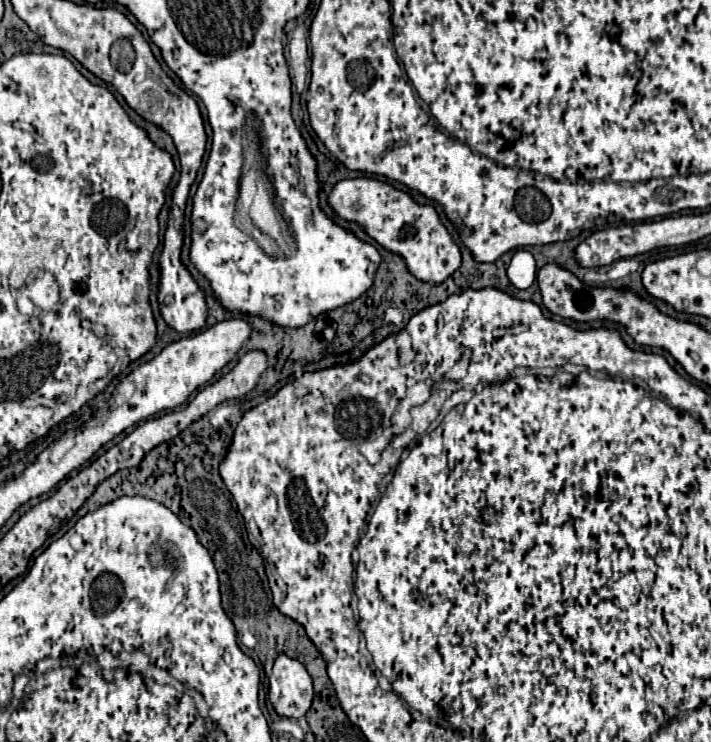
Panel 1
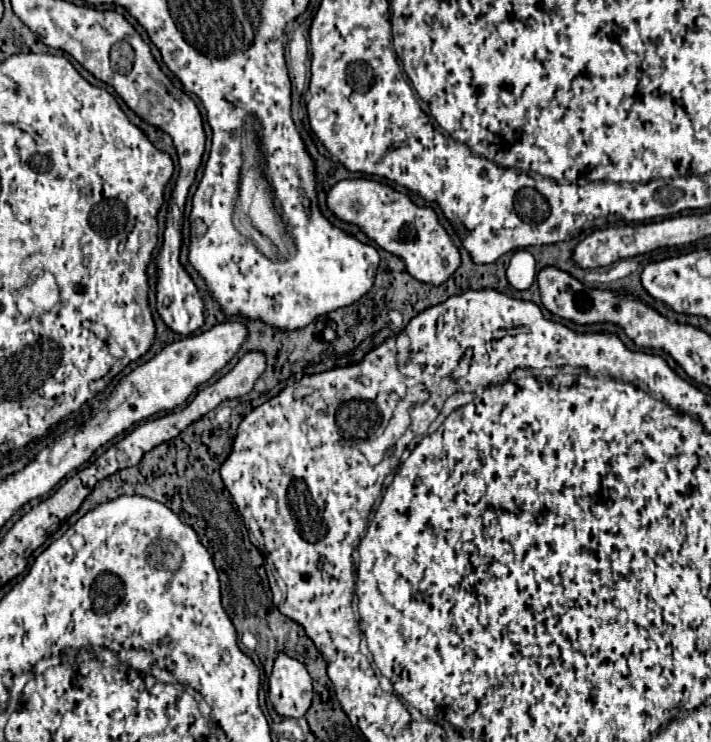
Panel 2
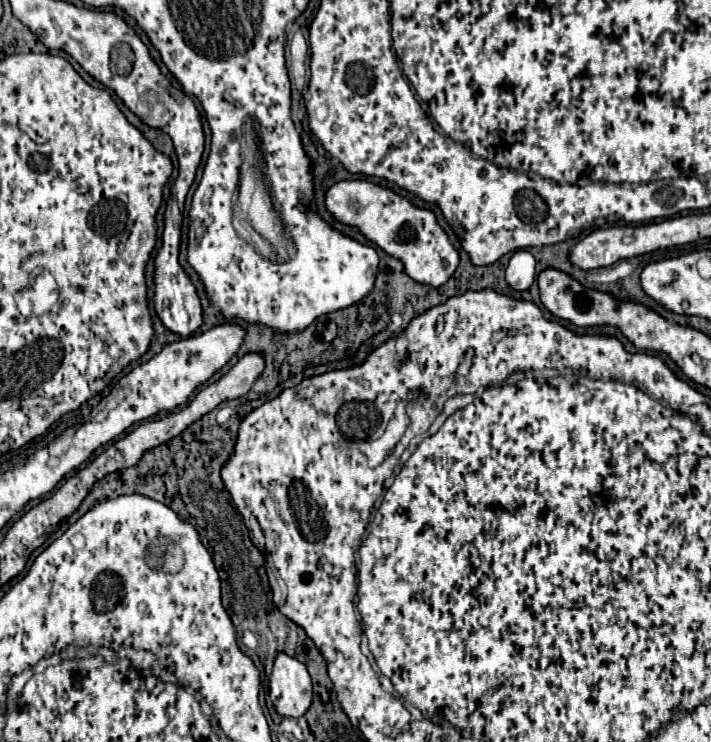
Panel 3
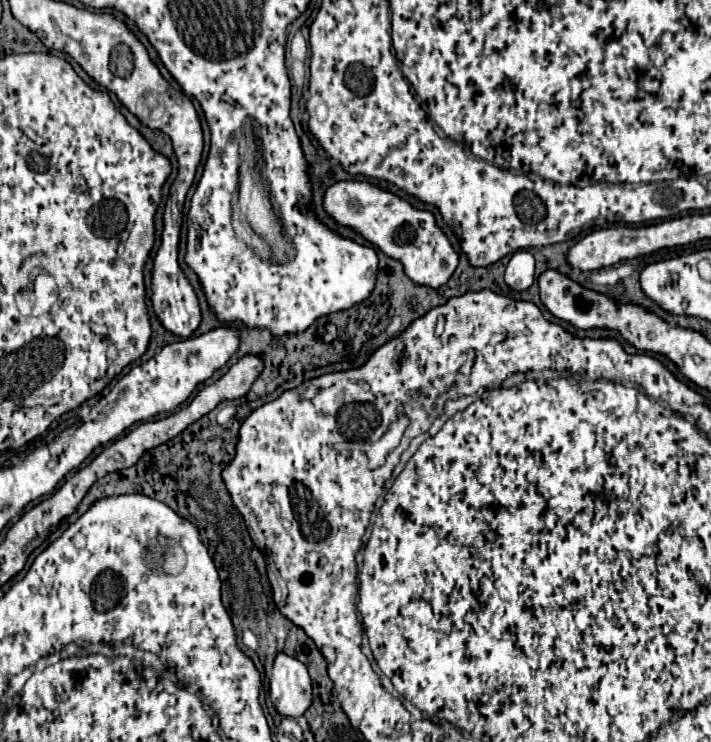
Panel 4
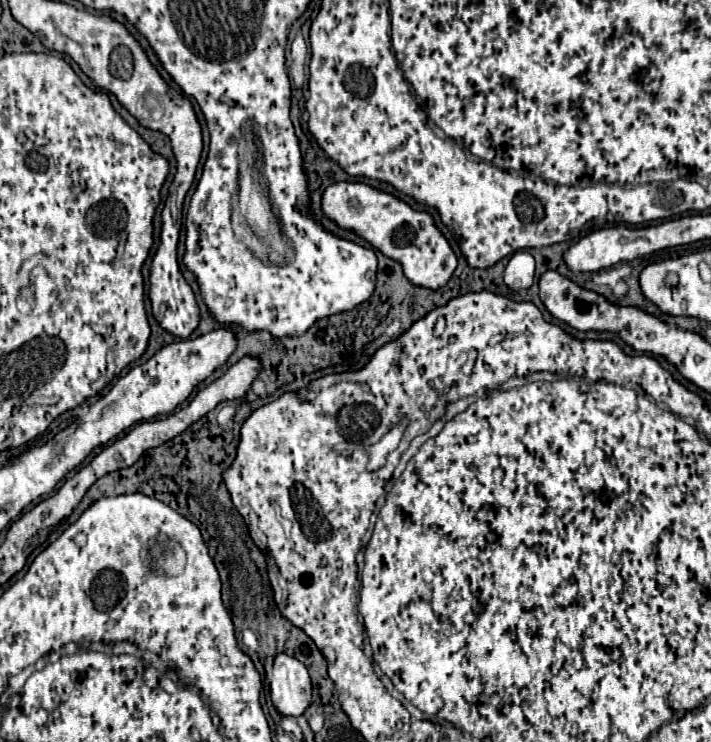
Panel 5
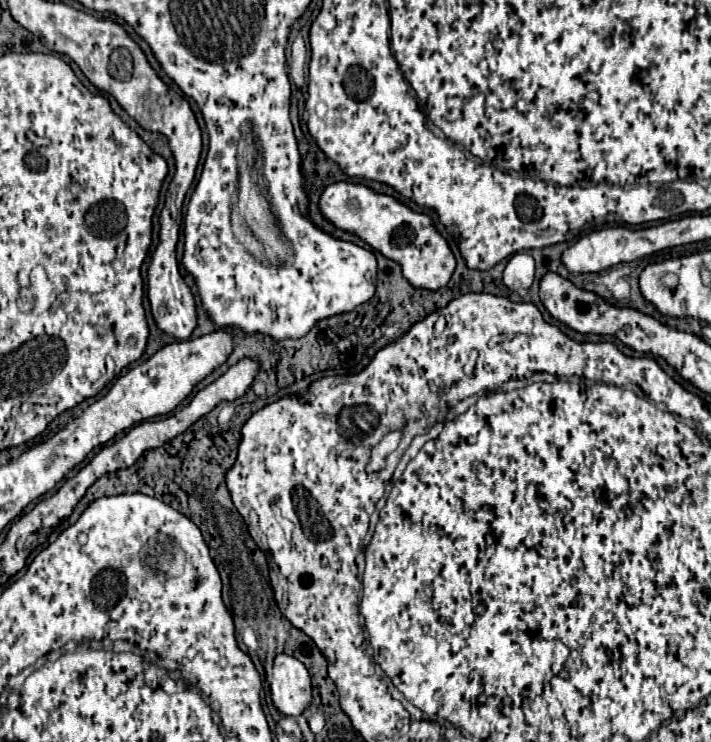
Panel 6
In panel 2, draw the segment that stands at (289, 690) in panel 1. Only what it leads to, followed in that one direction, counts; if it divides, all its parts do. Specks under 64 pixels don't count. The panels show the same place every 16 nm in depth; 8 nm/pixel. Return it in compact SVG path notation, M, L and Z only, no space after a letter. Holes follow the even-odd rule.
M278 654L268 684L268 696L280 716L302 718L312 704L312 678L306 666L286 654Z

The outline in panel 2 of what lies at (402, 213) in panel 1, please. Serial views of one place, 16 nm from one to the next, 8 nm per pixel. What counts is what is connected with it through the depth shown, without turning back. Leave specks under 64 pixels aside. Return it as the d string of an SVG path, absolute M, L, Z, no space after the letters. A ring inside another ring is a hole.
M370 178L342 180L328 192L328 208L344 222L358 224L386 252L404 260L406 270L420 282L444 284L460 266L460 252L430 206L418 206L408 194Z

